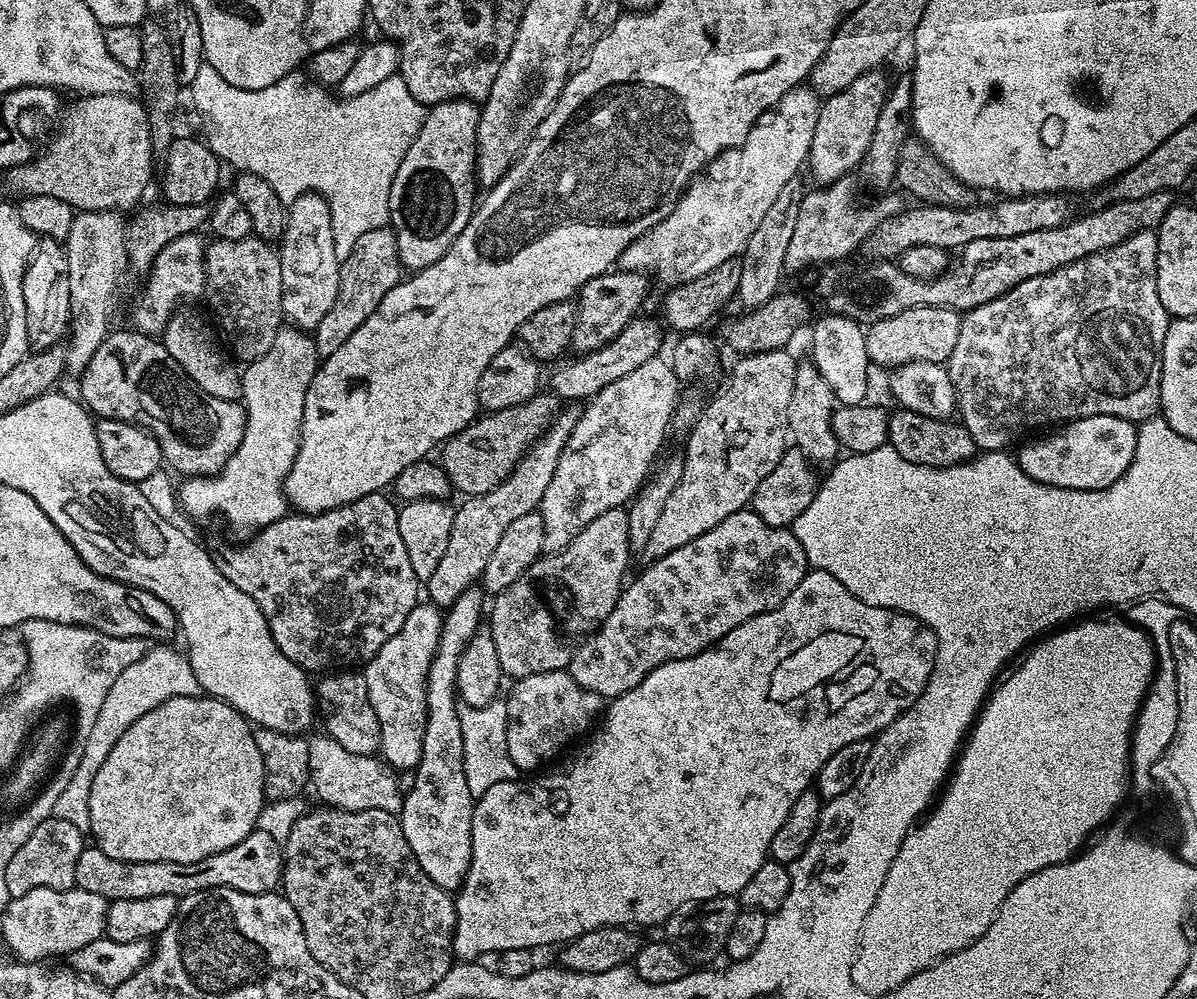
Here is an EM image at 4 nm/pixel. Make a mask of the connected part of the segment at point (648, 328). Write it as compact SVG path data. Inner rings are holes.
M643 318L631 320L622 330L622 334L618 334L618 338L611 340L606 346L593 352L573 355L573 360L561 359L555 365L557 368L552 372L551 391L564 402L580 402L576 400L587 402L602 390L606 390L606 386L610 386L610 382L618 382L618 378L623 378L626 374L638 370L638 366L642 366L642 362L657 359L661 355L661 325L657 324L652 320L643 320Z

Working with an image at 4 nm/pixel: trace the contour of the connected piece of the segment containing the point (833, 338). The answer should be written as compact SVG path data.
M825 315L825 320L815 321L816 329L812 332L811 363L826 378L830 390L841 405L862 404L868 396L868 368L870 361L866 354L865 329L856 321L845 316Z

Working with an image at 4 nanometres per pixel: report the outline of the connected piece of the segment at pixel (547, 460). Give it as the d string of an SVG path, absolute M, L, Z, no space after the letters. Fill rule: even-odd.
M565 407L553 419L548 431L528 449L519 466L501 484L481 496L467 497L463 501L465 504L456 508L454 526L450 526L450 542L442 553L434 574L430 574L426 582L427 599L437 608L451 608L454 602L458 602L458 598L462 598L464 591L483 577L486 562L490 562L490 557L510 522L522 518L522 514L530 514L539 509L546 494L546 486L550 486L550 478L554 478L554 470L558 470L558 458L562 458L562 450L580 420L580 414L579 407Z

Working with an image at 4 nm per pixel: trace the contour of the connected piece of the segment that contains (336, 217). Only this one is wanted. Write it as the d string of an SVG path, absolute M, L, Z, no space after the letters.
M204 63L198 66L198 74L194 74L194 82L190 85L192 104L208 119L206 143L225 165L233 164L236 170L258 174L258 178L266 178L271 184L280 180L300 180L300 192L316 192L328 203L334 226L334 254L343 262L362 234L389 223L390 186L406 150L410 150L410 142L414 142L422 126L426 108L410 94L406 82L398 74L386 78L386 82L374 86L374 90L366 90L366 94L347 98L332 97L327 87L301 76L283 76L274 86L246 90L230 86L214 66Z

